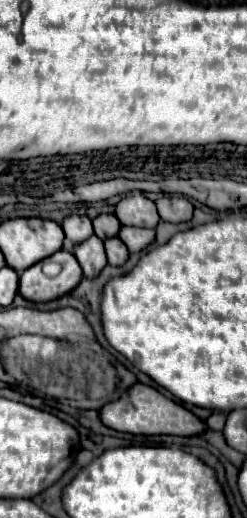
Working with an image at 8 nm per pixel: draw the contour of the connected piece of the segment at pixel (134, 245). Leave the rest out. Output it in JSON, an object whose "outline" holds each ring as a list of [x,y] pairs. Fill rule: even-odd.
{"outline":[[[122,225],[118,237],[124,241],[124,245],[130,251],[142,251],[144,247],[148,247],[154,239],[154,229],[146,229],[146,227],[130,227],[130,225]]]}

